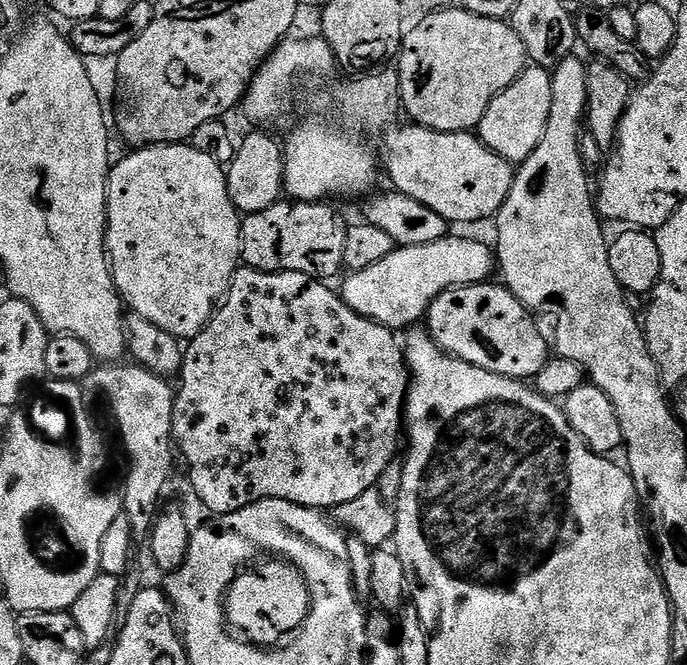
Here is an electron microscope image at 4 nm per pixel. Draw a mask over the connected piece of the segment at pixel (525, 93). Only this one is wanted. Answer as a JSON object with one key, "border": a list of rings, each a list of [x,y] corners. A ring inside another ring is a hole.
{"border":[[[528,66],[502,94],[498,94],[490,102],[486,114],[478,129],[480,140],[494,154],[506,158],[509,164],[518,166],[530,154],[534,154],[534,146],[542,142],[542,134],[546,134],[546,122],[550,118],[550,86],[552,74],[549,69],[539,66]]]}

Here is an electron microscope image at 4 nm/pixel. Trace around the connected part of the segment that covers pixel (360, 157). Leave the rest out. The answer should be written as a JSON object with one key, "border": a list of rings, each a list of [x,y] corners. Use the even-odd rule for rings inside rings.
{"border":[[[380,66],[375,70],[369,71],[367,74],[361,75],[359,78],[352,78],[349,84],[340,84],[332,93],[324,92],[320,96],[320,109],[312,108],[292,129],[288,132],[288,137],[282,140],[283,149],[283,191],[287,193],[291,199],[294,200],[315,200],[317,202],[327,201],[328,196],[360,196],[363,197],[365,194],[371,193],[373,191],[372,183],[376,180],[376,168],[378,172],[378,156],[372,153],[372,148],[368,144],[364,144],[363,132],[377,132],[377,134],[383,133],[385,129],[393,123],[392,120],[396,116],[396,111],[399,113],[401,111],[402,105],[400,103],[400,73],[395,67],[388,68],[389,66]],[[332,112],[337,112],[338,115],[344,116],[348,115],[348,132],[343,128],[342,125],[336,121],[336,116]]]}

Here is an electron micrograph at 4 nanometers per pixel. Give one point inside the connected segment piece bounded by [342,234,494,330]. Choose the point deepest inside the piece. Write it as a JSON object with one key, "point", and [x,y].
{"point":[395,292]}

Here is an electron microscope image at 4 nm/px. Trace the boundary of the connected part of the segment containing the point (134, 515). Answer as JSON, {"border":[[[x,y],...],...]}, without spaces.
{"border":[[[104,362],[93,367],[90,384],[104,391],[112,412],[116,415],[116,424],[120,427],[120,436],[124,439],[124,448],[128,451],[128,477],[122,480],[124,485],[124,506],[122,515],[130,518],[132,539],[136,542],[147,541],[152,533],[152,525],[156,523],[158,509],[161,507],[160,495],[172,476],[172,452],[174,456],[174,441],[172,439],[172,415],[174,414],[174,388],[165,377],[150,374],[150,370],[140,367],[135,362]]]}

